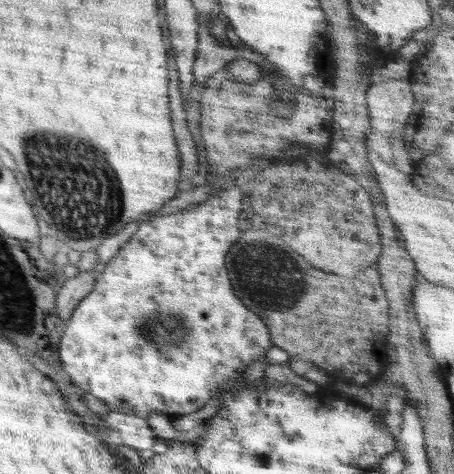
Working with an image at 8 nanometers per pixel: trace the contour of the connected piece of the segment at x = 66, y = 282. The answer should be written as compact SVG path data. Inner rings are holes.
M92 269L89 272L79 272L72 278L63 279L62 286L57 292L57 312L61 320L66 322L81 299L93 290L97 274L97 270Z

